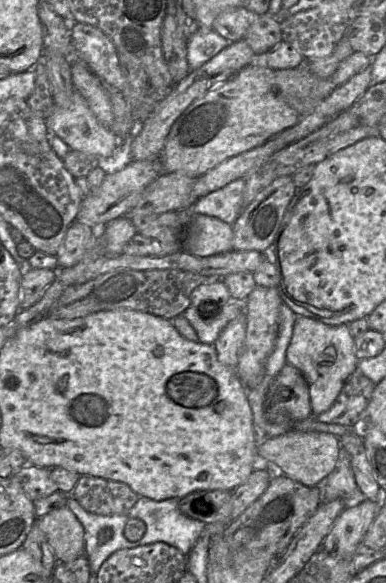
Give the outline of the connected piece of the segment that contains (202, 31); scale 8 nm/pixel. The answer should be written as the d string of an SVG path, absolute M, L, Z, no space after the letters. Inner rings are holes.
M198 27L186 41L189 69L195 70L201 67L230 43L215 30Z

